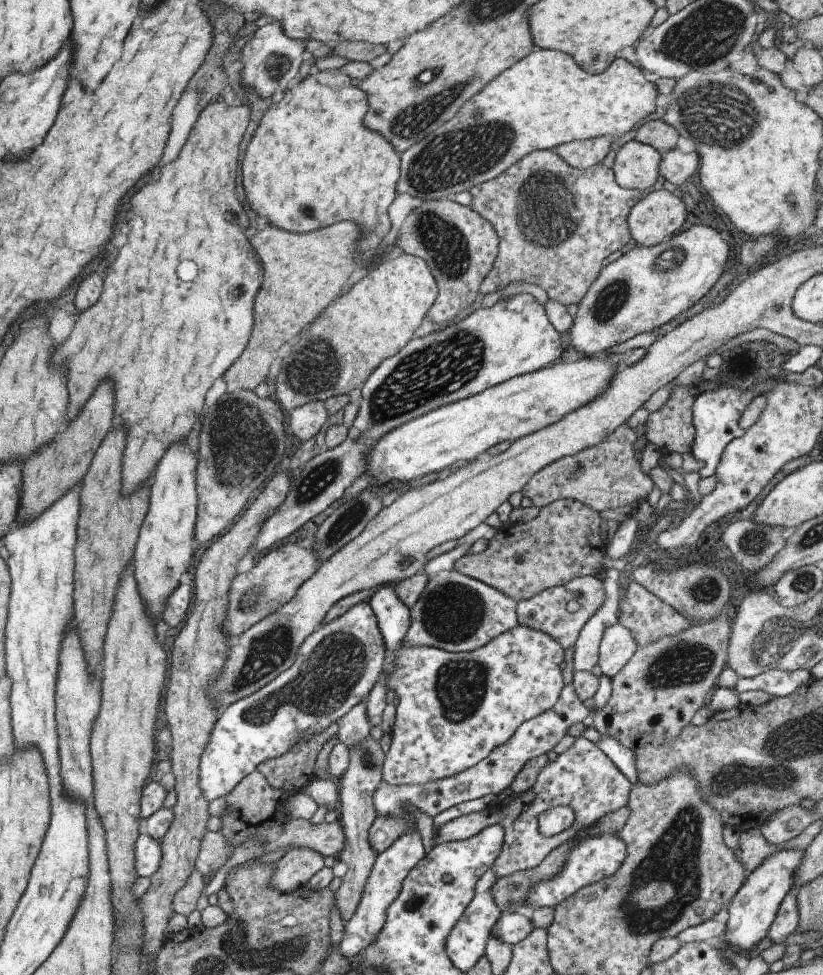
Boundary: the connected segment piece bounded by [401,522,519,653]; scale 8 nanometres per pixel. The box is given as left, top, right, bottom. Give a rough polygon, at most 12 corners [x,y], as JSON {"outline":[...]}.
{"outline":[[482,522],[426,562],[402,647],[478,650],[519,624],[516,600],[455,570]]}

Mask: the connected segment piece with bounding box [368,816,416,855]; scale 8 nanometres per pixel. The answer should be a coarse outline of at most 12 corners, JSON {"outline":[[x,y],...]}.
{"outline":[[376,817],[369,831],[369,846],[380,855],[405,831],[412,820]]}

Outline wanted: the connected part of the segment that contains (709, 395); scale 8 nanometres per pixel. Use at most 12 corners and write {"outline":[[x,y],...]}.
{"outline":[[718,383],[693,405],[691,452],[704,464],[700,479],[716,473],[726,446],[744,435],[738,424],[755,390]]}

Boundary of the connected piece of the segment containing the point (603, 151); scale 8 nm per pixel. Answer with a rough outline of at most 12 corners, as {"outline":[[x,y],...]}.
{"outline":[[609,138],[562,144],[554,152],[573,168],[602,163]]}

